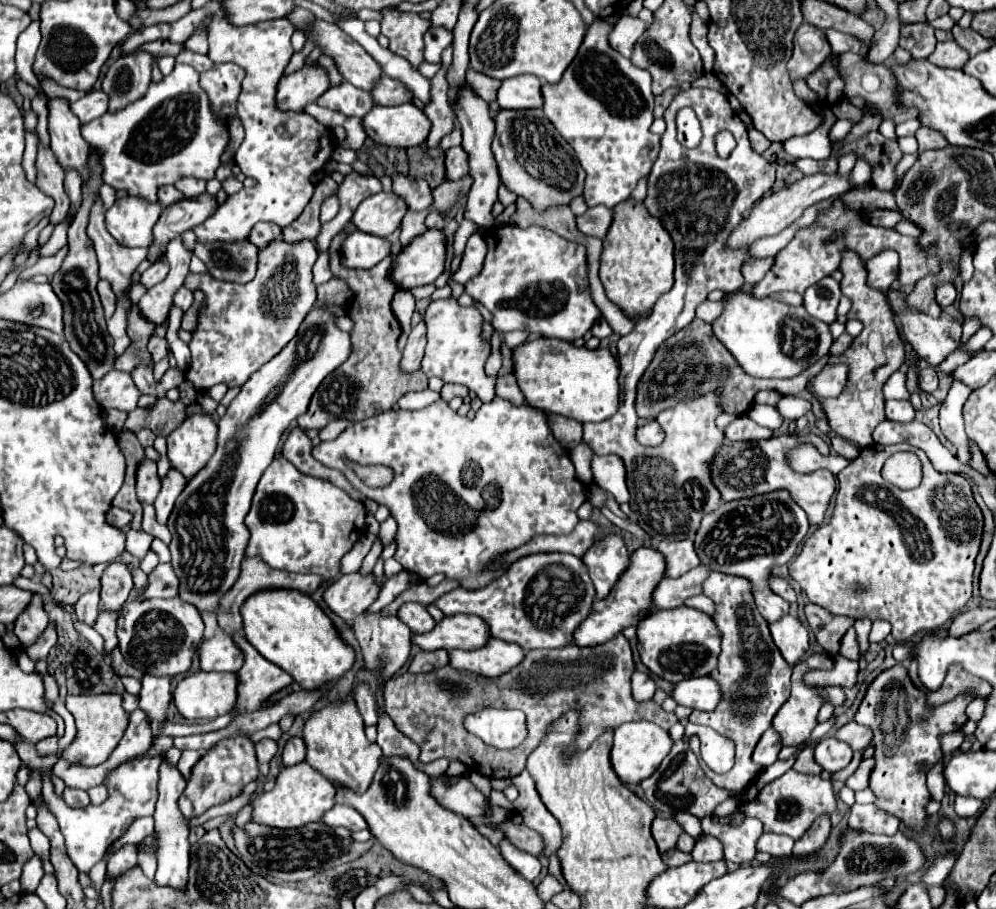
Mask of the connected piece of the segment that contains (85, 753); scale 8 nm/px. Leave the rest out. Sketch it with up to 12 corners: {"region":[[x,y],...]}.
{"region":[[67,695],[77,721],[59,755],[99,765],[121,741],[129,715],[121,695]]}

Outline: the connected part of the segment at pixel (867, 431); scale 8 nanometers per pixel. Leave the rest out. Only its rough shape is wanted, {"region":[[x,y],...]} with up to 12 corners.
{"region":[[845,251],[841,293],[863,331],[839,357],[849,381],[817,399],[829,427],[859,447],[885,421],[885,381],[905,363],[887,297]]}

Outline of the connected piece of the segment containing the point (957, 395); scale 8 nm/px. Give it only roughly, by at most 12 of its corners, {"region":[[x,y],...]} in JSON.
{"region":[[953,383],[939,411],[941,431],[957,459],[971,463],[963,409],[971,389]]}

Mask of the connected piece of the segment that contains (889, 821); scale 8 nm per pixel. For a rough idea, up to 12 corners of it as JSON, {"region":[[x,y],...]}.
{"region":[[853,805],[849,827],[893,835],[897,817],[875,805]]}

